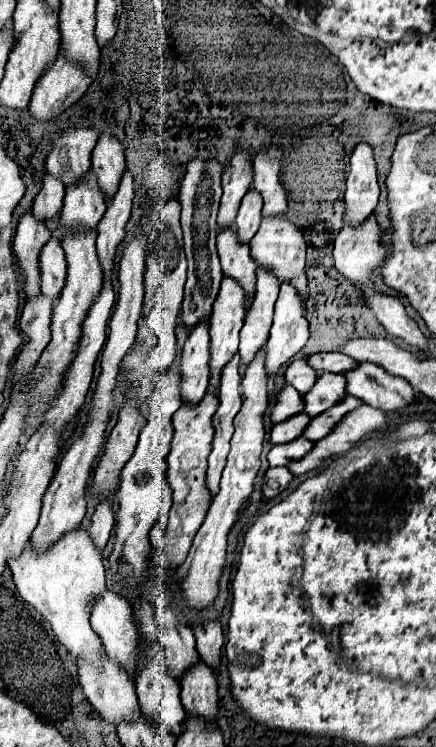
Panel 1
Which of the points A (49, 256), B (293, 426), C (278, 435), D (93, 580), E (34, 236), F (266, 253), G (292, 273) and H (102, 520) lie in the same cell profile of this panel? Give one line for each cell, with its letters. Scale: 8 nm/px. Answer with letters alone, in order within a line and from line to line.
A
B C
D
E
F G
H

